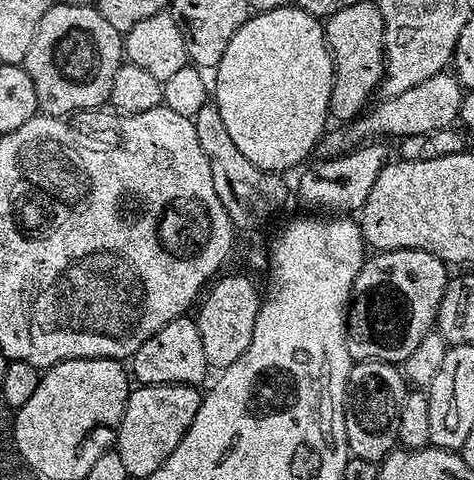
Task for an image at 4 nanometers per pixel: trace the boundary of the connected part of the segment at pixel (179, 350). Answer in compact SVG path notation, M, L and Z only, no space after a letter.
M184 316L169 320L161 332L153 332L130 359L129 370L140 386L199 386L208 381L209 367L205 347L201 344L199 323L194 317Z

